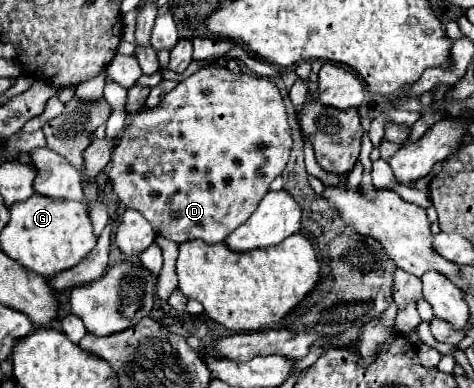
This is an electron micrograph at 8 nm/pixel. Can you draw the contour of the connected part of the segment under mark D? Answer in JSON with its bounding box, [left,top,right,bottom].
[107,66,293,244]

